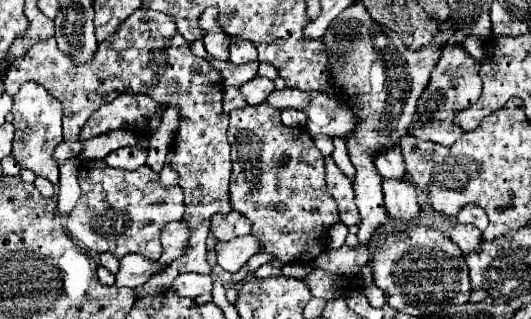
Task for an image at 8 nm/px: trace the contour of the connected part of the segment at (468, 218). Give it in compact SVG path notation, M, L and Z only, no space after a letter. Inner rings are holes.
M467 204L463 206L463 210L455 216L457 222L469 222L469 224L475 224L479 230L485 230L489 220L487 220L487 214L479 208L479 206L473 206L473 204Z

